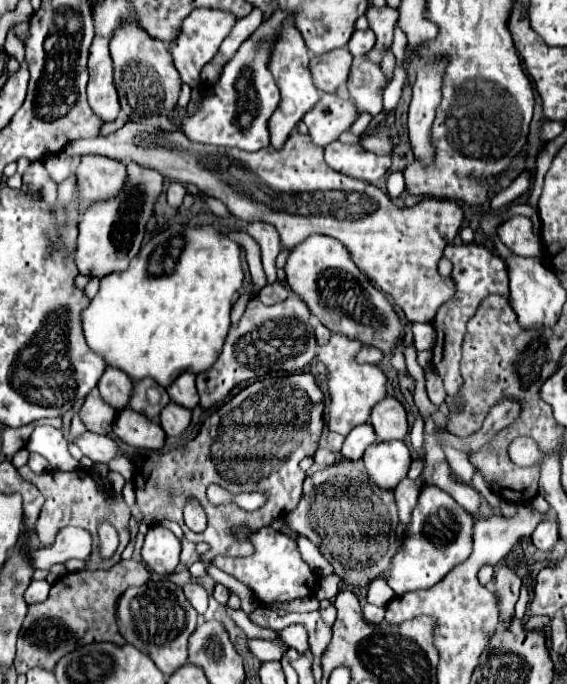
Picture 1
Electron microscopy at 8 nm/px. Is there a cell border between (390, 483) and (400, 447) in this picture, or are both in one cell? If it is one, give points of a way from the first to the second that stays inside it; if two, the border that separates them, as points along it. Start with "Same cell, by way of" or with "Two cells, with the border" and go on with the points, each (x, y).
Same cell, by way of (397, 467)

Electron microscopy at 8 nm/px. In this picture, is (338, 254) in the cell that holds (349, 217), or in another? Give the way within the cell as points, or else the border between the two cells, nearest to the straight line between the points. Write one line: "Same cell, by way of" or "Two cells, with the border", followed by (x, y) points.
Two cells, with the border (291, 250), (312, 235), (325, 235), (337, 239), (349, 249), (352, 261), (356, 263), (357, 268), (360, 268), (360, 271), (390, 298), (394, 306)

